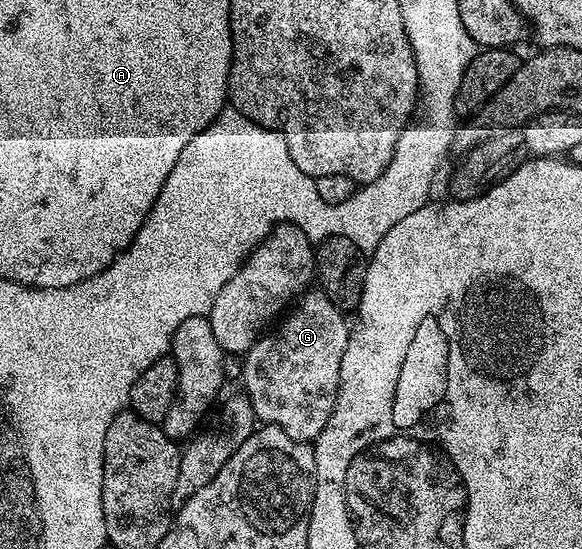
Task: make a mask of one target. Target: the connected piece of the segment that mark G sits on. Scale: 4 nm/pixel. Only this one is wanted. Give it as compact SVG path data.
M306 292L296 302L297 310L284 318L285 322L282 320L276 328L266 332L250 347L249 352L243 357L241 376L243 386L245 385L243 393L251 403L254 418L258 422L287 431L291 439L306 443L316 441L323 427L327 427L327 419L331 419L331 411L335 407L339 391L339 367L343 363L343 351L347 351L351 328L350 322L345 322L346 314L335 303L329 301L325 293L313 292Z

